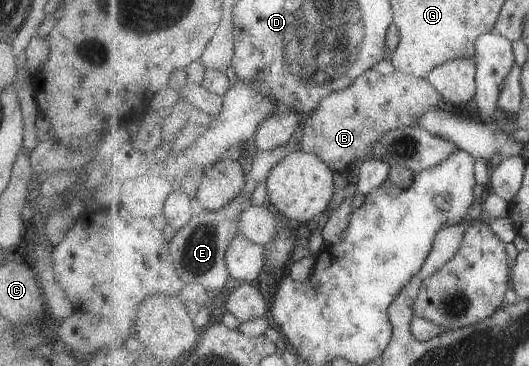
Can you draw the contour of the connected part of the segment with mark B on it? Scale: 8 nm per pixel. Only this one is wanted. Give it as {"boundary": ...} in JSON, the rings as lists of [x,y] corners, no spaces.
{"boundary":[[[368,70],[351,87],[333,93],[320,104],[320,107],[317,107],[314,113],[307,115],[302,127],[300,147],[303,152],[317,155],[317,158],[327,164],[333,173],[343,173],[351,165],[355,165],[359,158],[370,154],[374,145],[385,133],[404,126],[413,126],[417,116],[430,108],[437,107],[443,101],[441,93],[426,78],[417,78],[400,72],[385,76],[377,71]]]}

